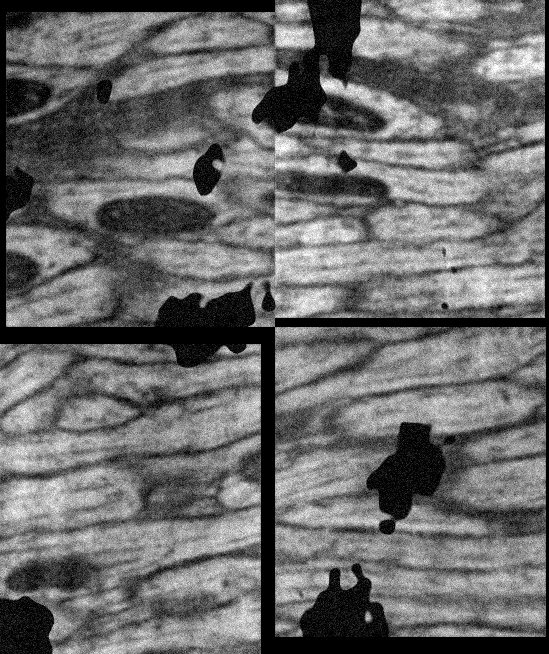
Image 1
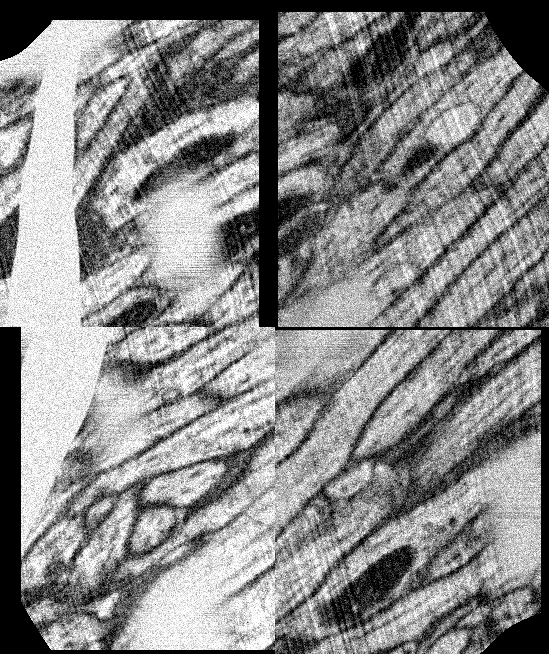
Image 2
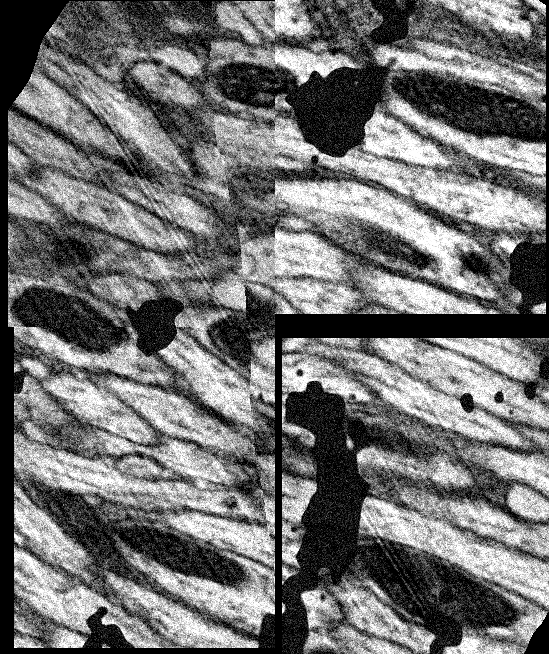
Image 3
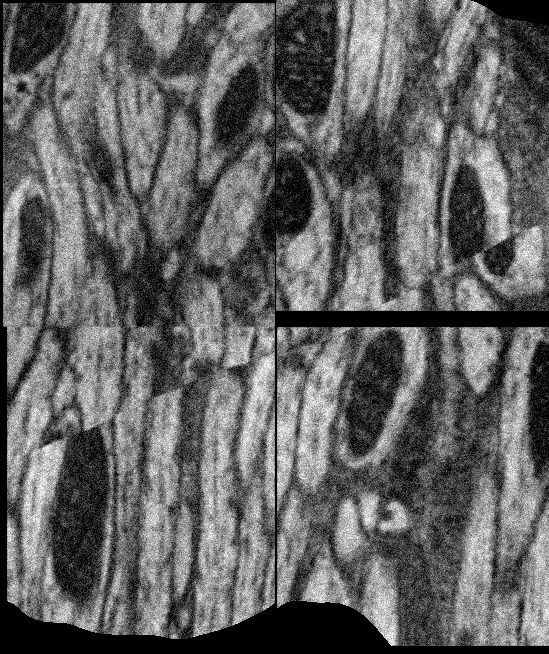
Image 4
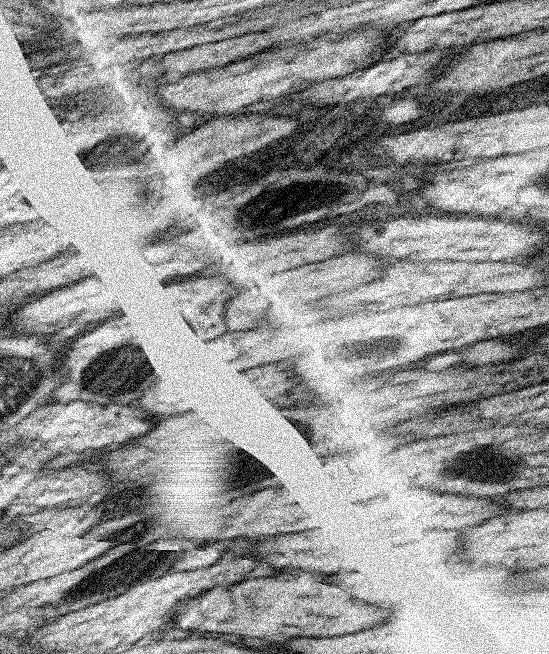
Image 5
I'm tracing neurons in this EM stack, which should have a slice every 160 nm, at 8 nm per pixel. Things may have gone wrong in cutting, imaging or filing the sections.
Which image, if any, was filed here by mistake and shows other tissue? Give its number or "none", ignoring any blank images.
none

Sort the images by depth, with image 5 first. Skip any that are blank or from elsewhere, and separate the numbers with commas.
5, 4, 3, 2, 1

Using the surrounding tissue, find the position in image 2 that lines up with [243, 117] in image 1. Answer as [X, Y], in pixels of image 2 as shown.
[143, 191]

